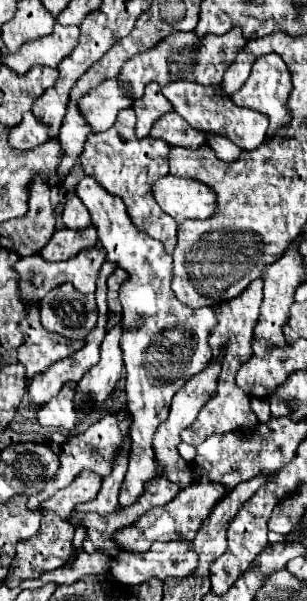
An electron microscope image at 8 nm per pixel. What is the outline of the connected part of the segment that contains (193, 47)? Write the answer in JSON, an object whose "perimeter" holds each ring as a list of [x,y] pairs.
{"perimeter":[[[239,27],[231,29],[223,37],[205,35],[203,39],[199,39],[191,31],[189,33],[181,33],[181,31],[173,33],[167,39],[163,39],[157,47],[145,51],[145,53],[137,53],[133,59],[129,59],[123,65],[123,71],[119,75],[121,91],[127,93],[133,101],[137,101],[137,99],[141,99],[145,85],[151,83],[151,81],[159,83],[161,87],[169,85],[171,81],[179,81],[179,79],[201,83],[201,85],[221,85],[223,73],[235,61],[235,55],[239,53],[239,49],[245,43],[247,41],[245,41]]]}

